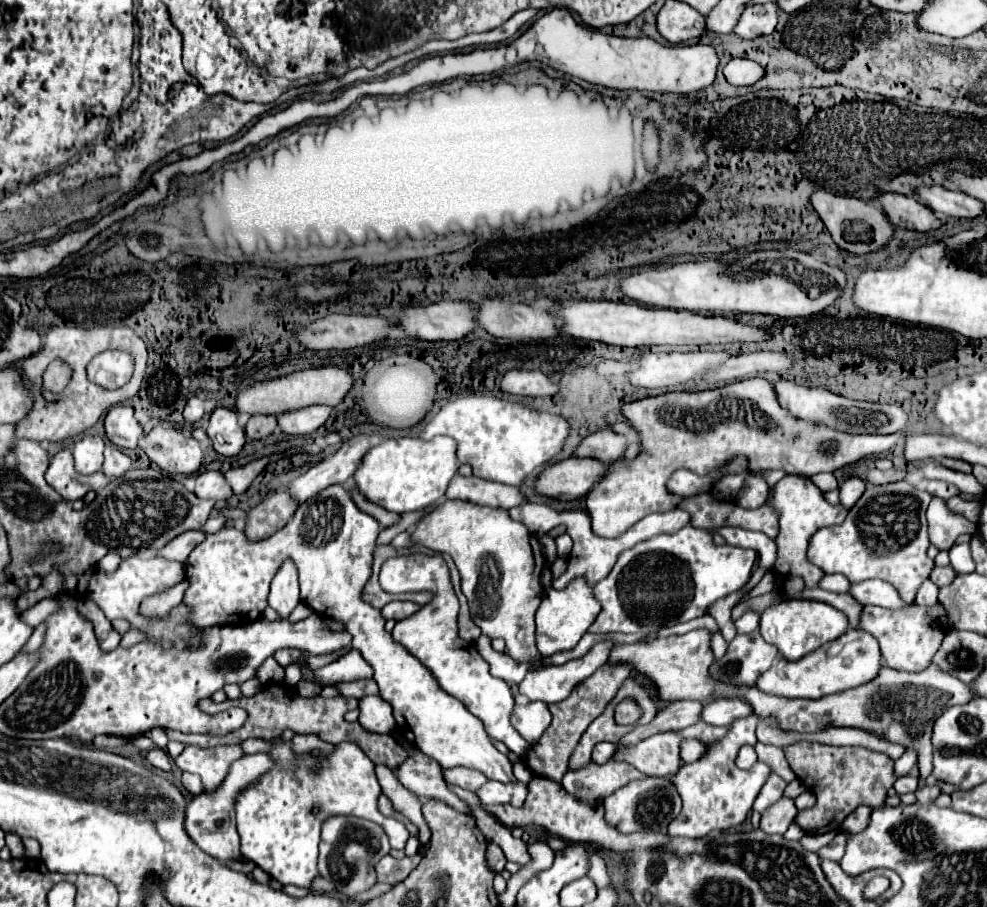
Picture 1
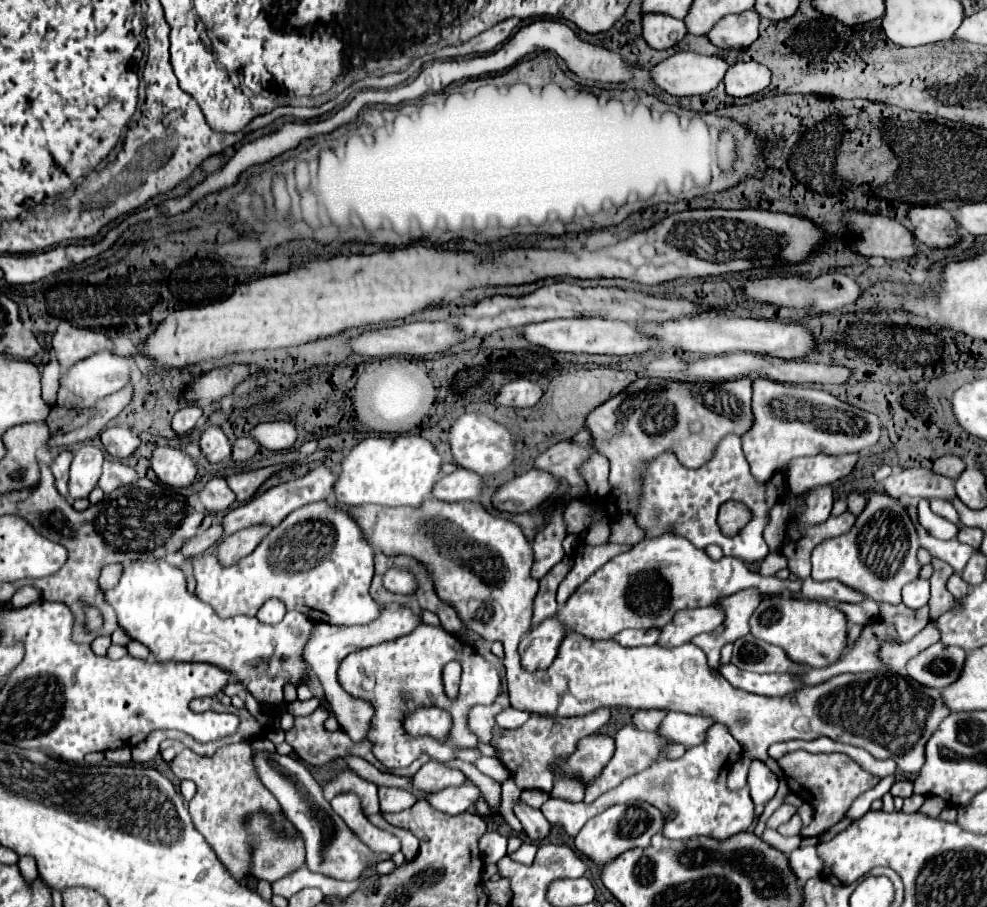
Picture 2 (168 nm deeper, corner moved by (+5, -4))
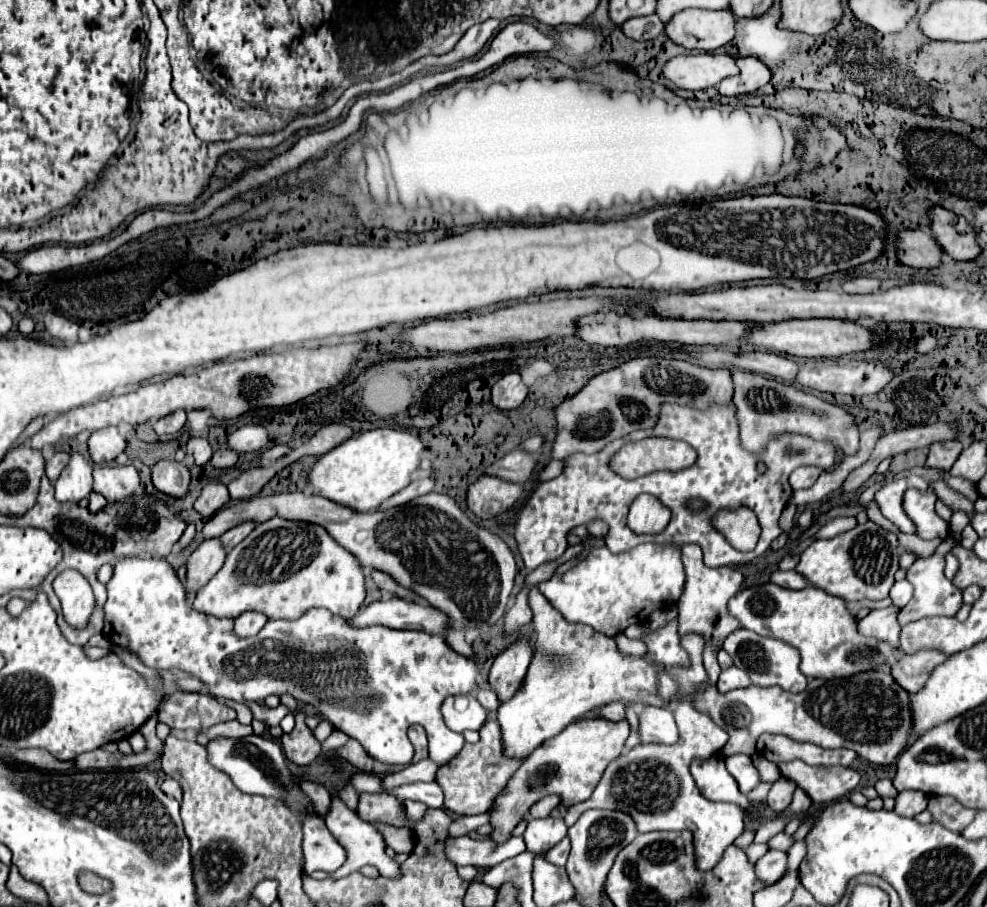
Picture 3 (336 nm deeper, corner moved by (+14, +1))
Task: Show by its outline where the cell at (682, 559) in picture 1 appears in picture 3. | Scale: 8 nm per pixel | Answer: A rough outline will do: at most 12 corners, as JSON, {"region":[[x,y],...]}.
{"region":[[595,547],[539,591],[615,637],[677,603],[681,549]]}

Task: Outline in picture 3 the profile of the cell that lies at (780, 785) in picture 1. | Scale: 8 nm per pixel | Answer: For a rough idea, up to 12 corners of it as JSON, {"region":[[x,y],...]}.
{"region":[[749,755],[725,757],[727,771],[743,793],[759,785]]}

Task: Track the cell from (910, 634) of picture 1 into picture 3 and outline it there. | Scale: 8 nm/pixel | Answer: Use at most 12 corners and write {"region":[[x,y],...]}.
{"region":[[949,535],[927,559],[907,569],[911,601],[899,623],[955,617],[961,591],[943,575],[945,553],[959,543]]}

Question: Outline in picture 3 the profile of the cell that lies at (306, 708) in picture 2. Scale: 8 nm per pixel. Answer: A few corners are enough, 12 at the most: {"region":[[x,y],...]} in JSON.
{"region":[[257,703],[251,707],[253,717],[267,727],[279,725],[289,713],[283,705],[275,709],[259,707]]}

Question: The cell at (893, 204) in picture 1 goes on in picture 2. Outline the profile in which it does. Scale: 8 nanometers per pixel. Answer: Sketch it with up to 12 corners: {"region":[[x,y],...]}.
{"region":[[914,206],[906,218],[914,238],[930,248],[960,240],[944,208]]}

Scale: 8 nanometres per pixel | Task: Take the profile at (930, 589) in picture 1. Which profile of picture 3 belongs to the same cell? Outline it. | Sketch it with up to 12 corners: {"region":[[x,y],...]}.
{"region":[[907,579],[891,587],[893,605],[905,607],[913,595]]}

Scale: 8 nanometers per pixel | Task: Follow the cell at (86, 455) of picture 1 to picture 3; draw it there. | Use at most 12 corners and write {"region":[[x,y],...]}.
{"region":[[79,453],[55,481],[55,499],[89,497],[93,463]]}

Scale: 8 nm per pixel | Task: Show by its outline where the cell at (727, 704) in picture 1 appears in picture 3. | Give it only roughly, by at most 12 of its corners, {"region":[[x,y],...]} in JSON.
{"region":[[647,705],[639,717],[641,743],[675,743],[673,713]]}

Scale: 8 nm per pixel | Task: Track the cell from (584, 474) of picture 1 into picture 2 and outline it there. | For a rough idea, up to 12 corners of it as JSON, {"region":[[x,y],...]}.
{"region":[[536,468],[500,486],[492,502],[504,512],[528,512],[558,490]]}

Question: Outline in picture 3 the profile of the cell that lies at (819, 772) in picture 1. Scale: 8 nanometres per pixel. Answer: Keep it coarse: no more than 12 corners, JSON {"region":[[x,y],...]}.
{"region":[[779,763],[813,805],[833,803],[859,785],[849,767]]}

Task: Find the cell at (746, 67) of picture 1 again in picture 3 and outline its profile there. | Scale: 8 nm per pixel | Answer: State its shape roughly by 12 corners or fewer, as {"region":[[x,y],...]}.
{"region":[[741,57],[737,77],[723,79],[727,97],[755,93],[771,81],[771,69],[757,57]]}

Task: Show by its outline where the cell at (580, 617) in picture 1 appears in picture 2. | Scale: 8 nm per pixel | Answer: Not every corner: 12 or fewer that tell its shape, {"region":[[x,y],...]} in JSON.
{"region":[[556,616],[522,636],[526,670],[548,668],[570,630]]}

